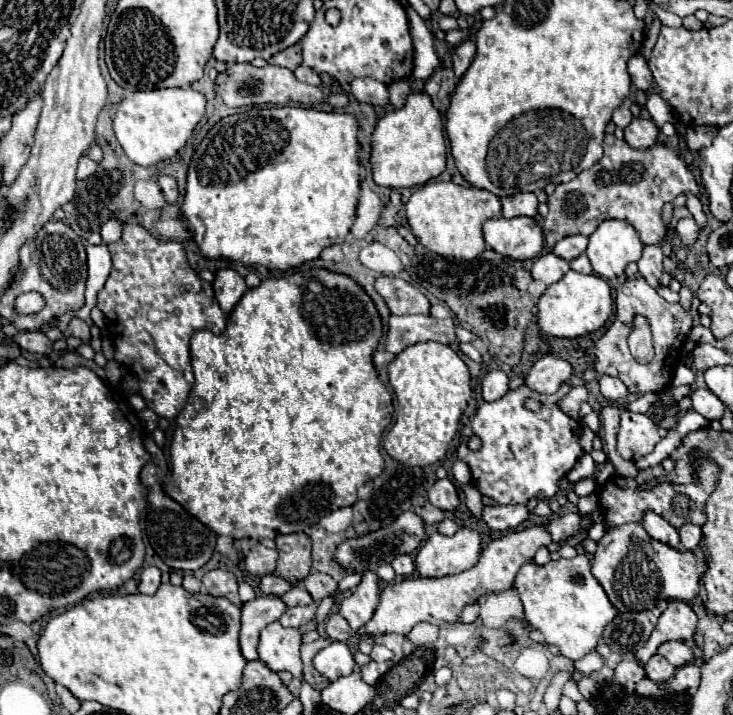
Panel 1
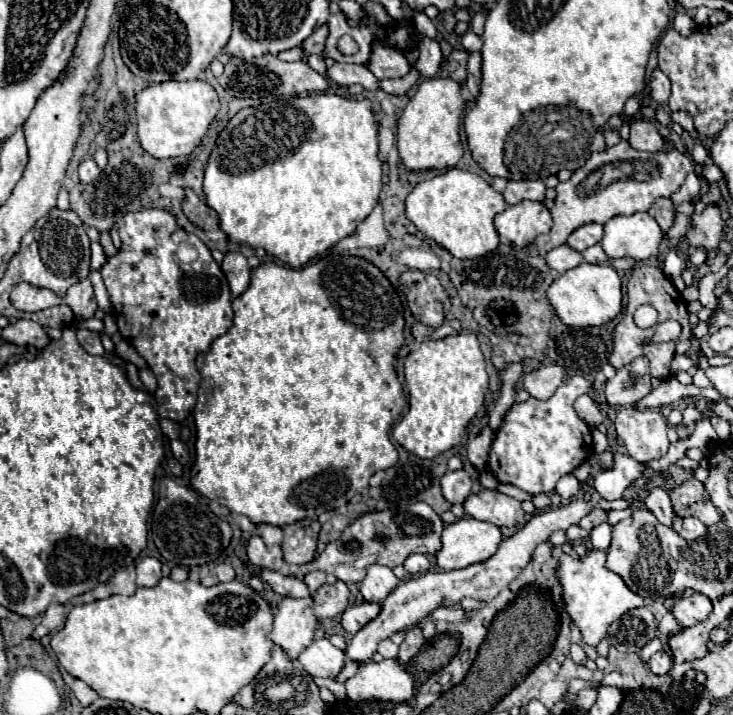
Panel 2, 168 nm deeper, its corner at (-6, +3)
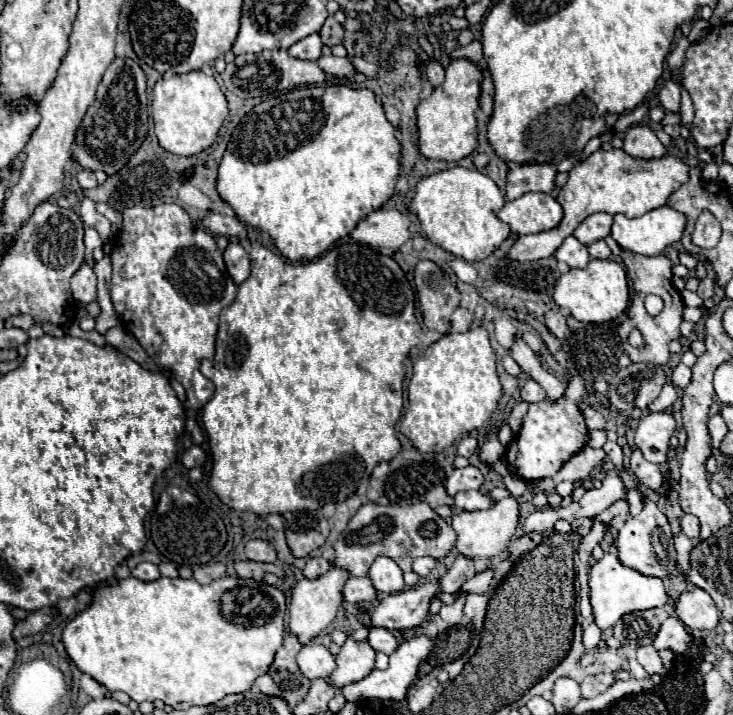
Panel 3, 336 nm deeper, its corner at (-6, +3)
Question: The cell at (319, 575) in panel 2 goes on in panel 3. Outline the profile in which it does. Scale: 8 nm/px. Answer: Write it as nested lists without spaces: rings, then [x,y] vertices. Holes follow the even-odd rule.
[[[314,557],[314,559],[308,559],[302,575],[306,579],[318,579],[320,575],[324,575],[324,571],[328,571],[330,563],[324,559],[324,557]]]

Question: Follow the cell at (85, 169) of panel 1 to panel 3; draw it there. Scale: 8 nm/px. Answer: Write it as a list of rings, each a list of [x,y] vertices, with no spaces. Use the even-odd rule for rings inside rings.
[[[82,169],[82,171],[78,171],[78,175],[76,175],[76,181],[78,181],[78,185],[82,187],[82,189],[92,189],[92,187],[96,187],[98,183],[96,183],[96,177],[94,177],[94,173],[92,171],[88,171],[88,169]]]

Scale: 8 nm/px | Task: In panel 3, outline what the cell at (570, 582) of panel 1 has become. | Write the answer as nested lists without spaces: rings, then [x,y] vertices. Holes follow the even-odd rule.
[[[604,553],[604,557],[600,561],[594,561],[594,559],[590,561],[588,585],[590,585],[590,603],[592,603],[594,621],[596,621],[600,631],[612,627],[626,613],[662,607],[668,601],[662,579],[646,577],[634,569],[624,567],[614,553]]]

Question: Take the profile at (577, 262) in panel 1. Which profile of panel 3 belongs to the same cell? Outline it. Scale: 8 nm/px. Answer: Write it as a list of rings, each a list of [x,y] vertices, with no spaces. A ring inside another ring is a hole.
[[[600,239],[600,241],[592,243],[592,245],[588,245],[588,253],[590,253],[592,259],[610,259],[610,257],[612,257],[610,247],[606,245],[604,239]]]

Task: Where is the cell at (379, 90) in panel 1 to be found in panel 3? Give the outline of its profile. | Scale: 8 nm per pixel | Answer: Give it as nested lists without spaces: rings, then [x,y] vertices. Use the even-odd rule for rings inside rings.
[[[328,55],[328,57],[320,57],[318,61],[318,67],[324,71],[324,73],[330,73],[338,79],[344,79],[344,77],[352,77],[356,73],[352,61],[348,57],[334,57],[334,55]]]

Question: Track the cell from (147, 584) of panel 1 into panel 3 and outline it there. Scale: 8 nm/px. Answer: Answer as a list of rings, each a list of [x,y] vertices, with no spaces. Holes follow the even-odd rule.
[[[138,563],[136,569],[132,571],[132,577],[140,579],[140,581],[156,581],[160,577],[160,573],[154,563]]]

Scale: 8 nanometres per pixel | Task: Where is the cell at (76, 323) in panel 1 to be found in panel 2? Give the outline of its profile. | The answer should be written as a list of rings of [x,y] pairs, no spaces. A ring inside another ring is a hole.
[[[86,277],[86,279],[80,279],[78,283],[74,283],[68,289],[64,303],[68,303],[68,307],[74,311],[76,319],[78,317],[84,317],[84,319],[92,317],[94,311],[98,309],[98,305],[96,305],[96,297],[94,297],[94,289],[92,289],[90,279]]]

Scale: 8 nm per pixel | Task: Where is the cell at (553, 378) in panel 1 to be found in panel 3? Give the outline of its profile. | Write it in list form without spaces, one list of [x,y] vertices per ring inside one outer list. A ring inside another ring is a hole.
[[[528,379],[522,387],[522,399],[528,401],[528,403],[534,403],[534,401],[542,401],[546,399],[546,391],[534,381],[534,379]]]

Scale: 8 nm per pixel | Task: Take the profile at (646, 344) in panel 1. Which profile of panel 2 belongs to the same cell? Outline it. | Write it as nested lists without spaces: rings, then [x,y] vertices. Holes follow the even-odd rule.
[[[636,359],[628,365],[628,371],[616,371],[612,379],[606,381],[606,401],[616,407],[616,405],[634,405],[642,397],[646,397],[652,391],[652,375],[648,371],[648,361],[646,359]]]

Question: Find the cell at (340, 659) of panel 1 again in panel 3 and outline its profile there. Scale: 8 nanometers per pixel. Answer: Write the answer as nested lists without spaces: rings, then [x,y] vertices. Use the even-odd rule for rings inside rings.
[[[310,643],[304,645],[302,651],[296,657],[300,671],[310,679],[328,679],[332,675],[332,671],[336,669],[336,659],[334,655],[328,651],[328,647],[318,645],[318,643]]]

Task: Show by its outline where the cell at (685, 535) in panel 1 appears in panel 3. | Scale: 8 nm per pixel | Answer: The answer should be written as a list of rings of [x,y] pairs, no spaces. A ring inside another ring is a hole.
[[[684,515],[680,523],[682,523],[682,531],[686,537],[690,537],[694,541],[700,539],[700,521],[696,515]]]

